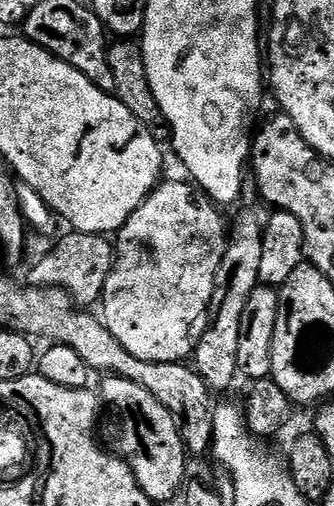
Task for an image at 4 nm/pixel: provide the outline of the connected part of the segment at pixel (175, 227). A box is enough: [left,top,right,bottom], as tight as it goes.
[102,181,226,363]

